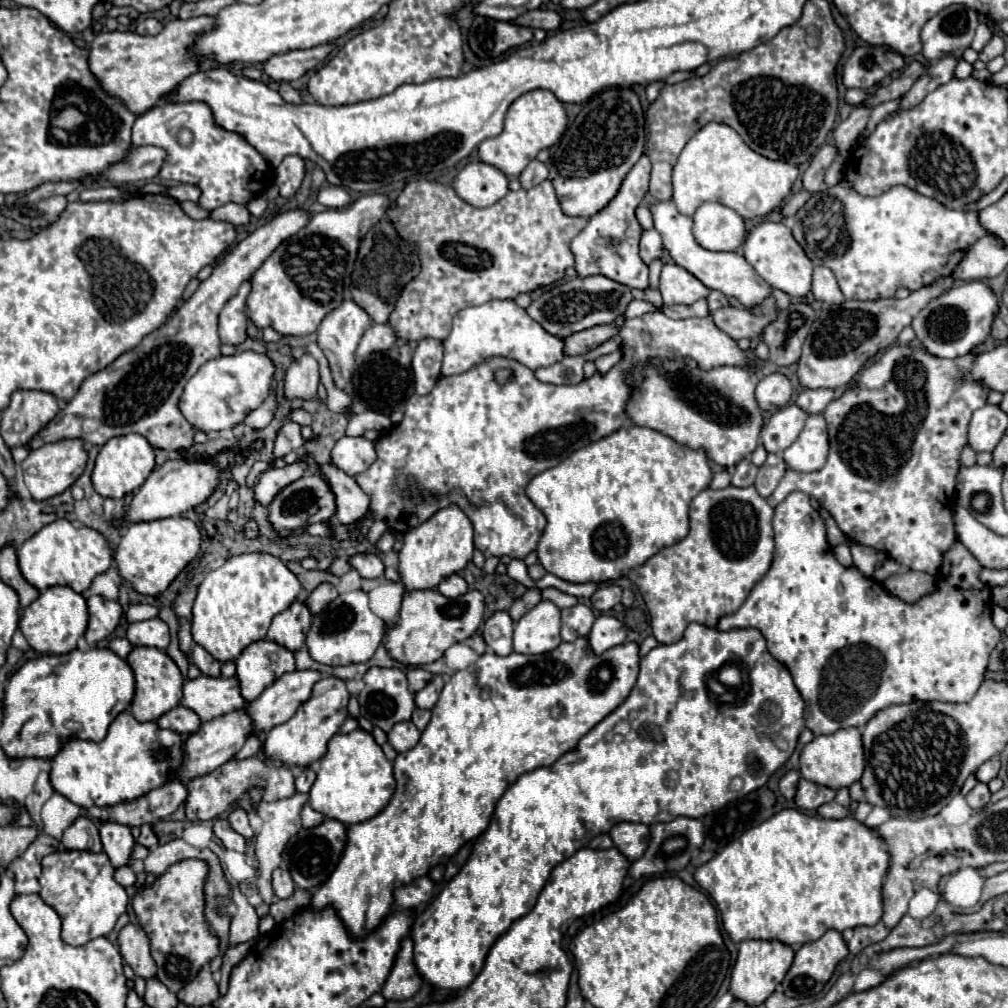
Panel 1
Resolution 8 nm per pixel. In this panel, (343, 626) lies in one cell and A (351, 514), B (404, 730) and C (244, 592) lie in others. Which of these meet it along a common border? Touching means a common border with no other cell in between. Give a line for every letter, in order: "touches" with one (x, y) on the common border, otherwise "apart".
A: apart
B: apart
C: apart

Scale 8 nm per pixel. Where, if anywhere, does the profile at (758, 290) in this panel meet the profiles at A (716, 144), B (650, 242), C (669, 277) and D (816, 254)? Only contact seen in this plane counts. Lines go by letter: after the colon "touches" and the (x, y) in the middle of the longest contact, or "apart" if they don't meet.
A: touches (678, 210)
B: touches (660, 237)
C: touches (692, 275)
D: apart

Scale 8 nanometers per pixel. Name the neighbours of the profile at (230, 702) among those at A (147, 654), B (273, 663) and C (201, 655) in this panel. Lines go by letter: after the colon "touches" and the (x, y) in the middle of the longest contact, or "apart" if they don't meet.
A: touches (182, 691)
B: touches (239, 689)
C: touches (211, 676)

